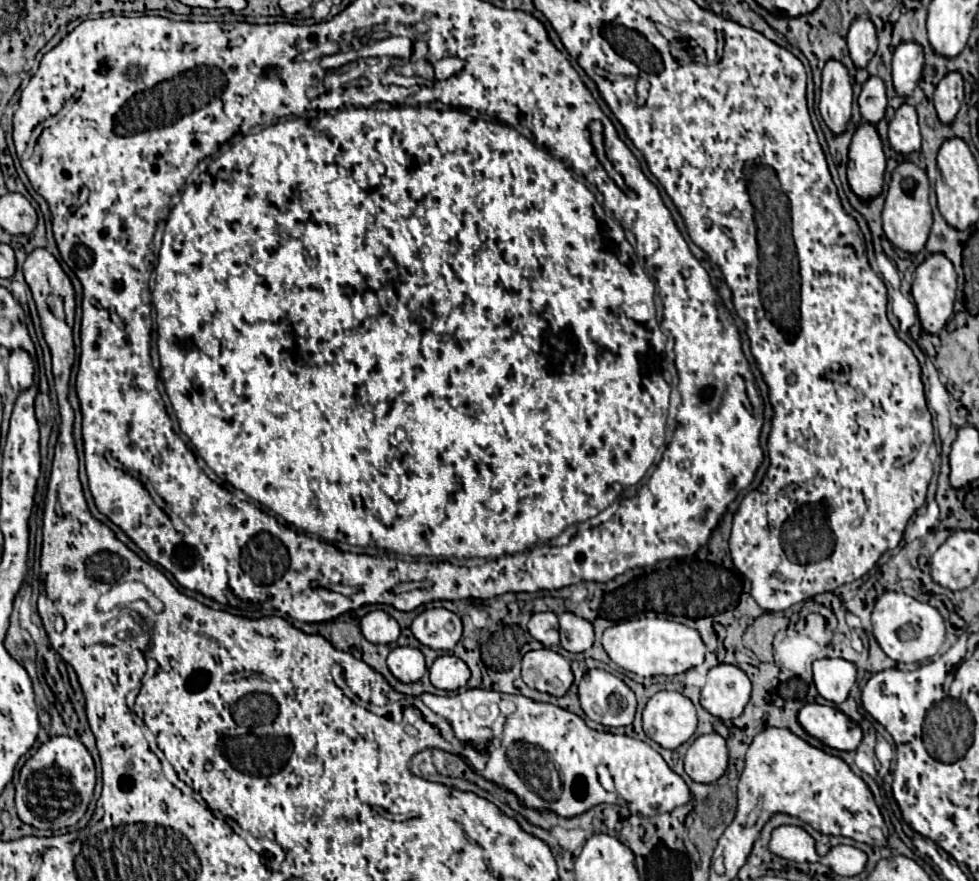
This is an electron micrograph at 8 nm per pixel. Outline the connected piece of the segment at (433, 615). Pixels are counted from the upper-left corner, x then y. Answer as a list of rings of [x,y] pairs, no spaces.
[[[433,607],[425,609],[413,619],[411,631],[419,639],[419,643],[431,649],[449,651],[461,639],[461,619],[453,611]]]

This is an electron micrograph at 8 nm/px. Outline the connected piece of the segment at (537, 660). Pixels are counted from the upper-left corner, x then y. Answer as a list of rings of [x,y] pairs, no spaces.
[[[537,649],[523,655],[521,661],[523,681],[537,691],[561,697],[573,683],[569,661],[553,649]]]

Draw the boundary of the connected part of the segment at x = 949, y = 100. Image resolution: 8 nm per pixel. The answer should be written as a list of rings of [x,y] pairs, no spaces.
[[[949,71],[935,87],[933,103],[943,123],[951,123],[963,103],[963,77],[959,71]]]

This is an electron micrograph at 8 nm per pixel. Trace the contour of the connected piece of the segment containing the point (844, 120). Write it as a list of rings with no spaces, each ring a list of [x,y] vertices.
[[[829,59],[823,67],[819,111],[823,121],[835,135],[843,133],[851,119],[851,101],[853,89],[847,67],[837,59]]]

